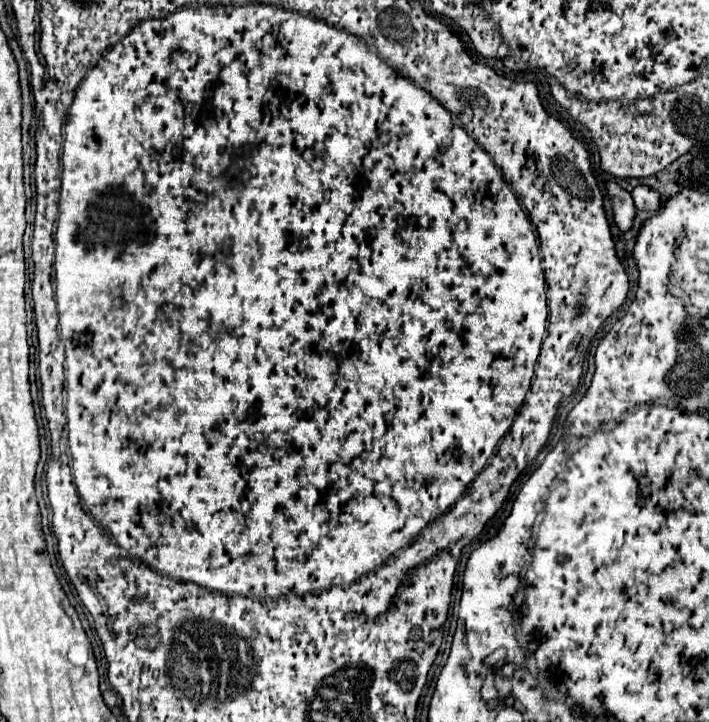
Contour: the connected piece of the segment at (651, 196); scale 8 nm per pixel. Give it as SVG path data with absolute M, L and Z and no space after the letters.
M638 185L632 189L632 199L636 209L646 209L646 211L656 211L660 207L660 195L650 189L648 185Z

